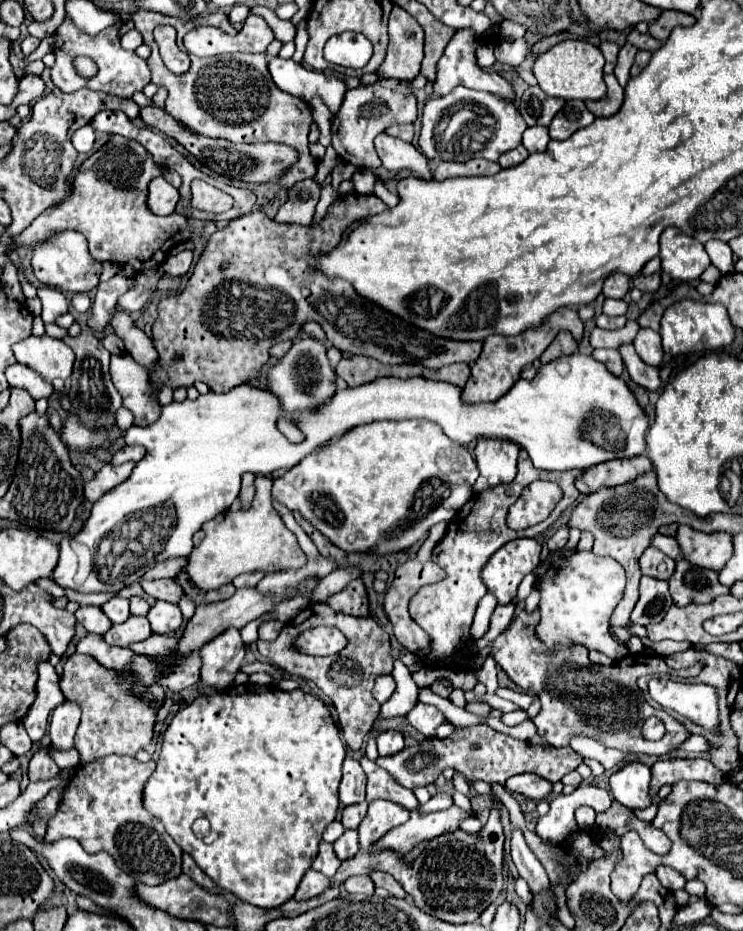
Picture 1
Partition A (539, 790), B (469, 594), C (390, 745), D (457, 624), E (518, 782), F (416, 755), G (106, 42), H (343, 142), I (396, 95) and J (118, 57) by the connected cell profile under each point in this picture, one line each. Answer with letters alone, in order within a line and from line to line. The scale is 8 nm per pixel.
A E
B D
C
F
G J
H I

